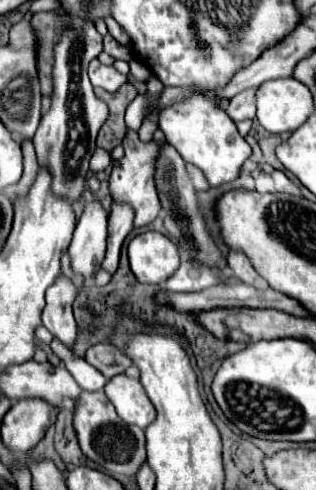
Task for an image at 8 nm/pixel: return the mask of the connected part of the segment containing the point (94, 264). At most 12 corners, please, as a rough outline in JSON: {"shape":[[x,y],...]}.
{"shape":[[85,205],[69,257],[73,271],[91,281],[105,253],[109,213]]}

